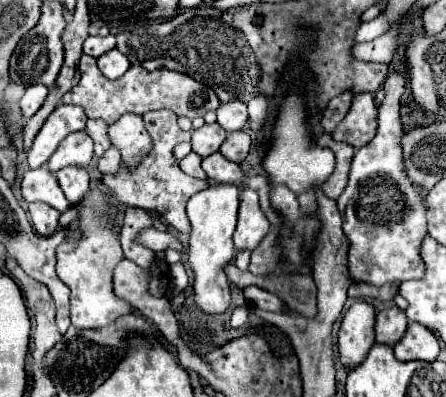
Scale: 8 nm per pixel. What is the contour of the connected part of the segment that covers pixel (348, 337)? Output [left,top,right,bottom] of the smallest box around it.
[338,303,376,367]

